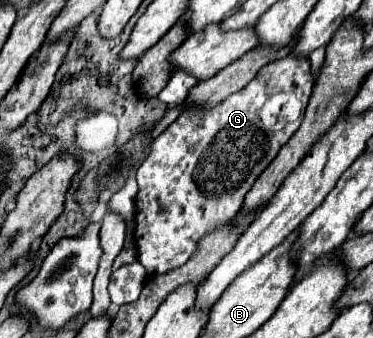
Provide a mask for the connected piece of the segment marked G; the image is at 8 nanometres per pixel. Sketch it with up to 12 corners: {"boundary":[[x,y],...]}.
{"boundary":[[286,55],[202,117],[182,113],[136,173],[146,273],[184,265],[234,219],[302,121],[260,125],[312,95]]}

